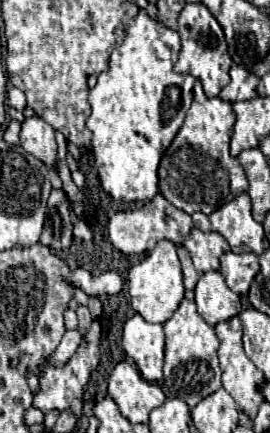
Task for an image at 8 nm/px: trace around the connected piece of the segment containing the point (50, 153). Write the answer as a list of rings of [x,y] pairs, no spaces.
[[[30,117],[22,123],[20,145],[26,153],[40,159],[46,167],[52,167],[56,163],[58,147],[54,139],[54,129],[40,117]]]

